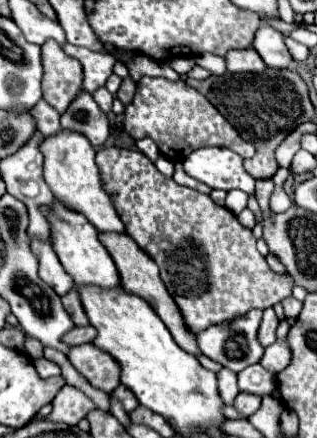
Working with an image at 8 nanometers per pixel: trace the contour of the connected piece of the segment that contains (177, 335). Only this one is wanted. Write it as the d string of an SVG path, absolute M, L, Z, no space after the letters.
M99 233L99 239L101 239L101 243L105 245L105 249L111 253L111 257L113 257L117 269L119 269L123 289L125 289L127 293L133 293L133 295L145 299L145 301L153 307L153 311L161 317L161 321L165 323L165 327L167 327L169 333L173 335L175 343L177 343L181 349L185 349L187 353L199 357L201 351L197 349L197 339L195 339L195 335L189 331L189 327L185 325L185 319L181 317L181 311L177 309L177 303L169 297L169 291L165 289L165 283L163 283L161 277L159 277L159 269L157 269L157 265L151 261L151 257L145 255L145 253L139 249L139 245L137 245L129 235L125 235L125 233Z

